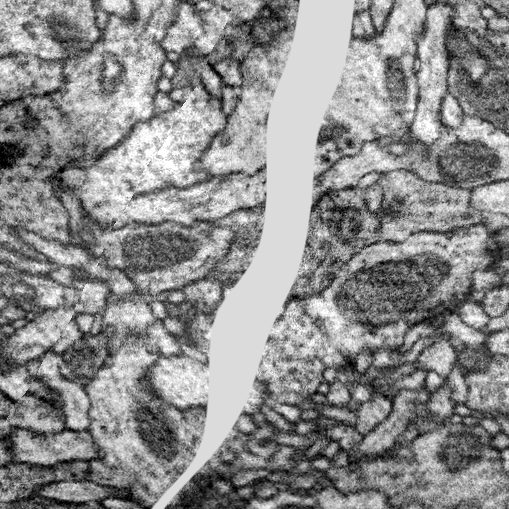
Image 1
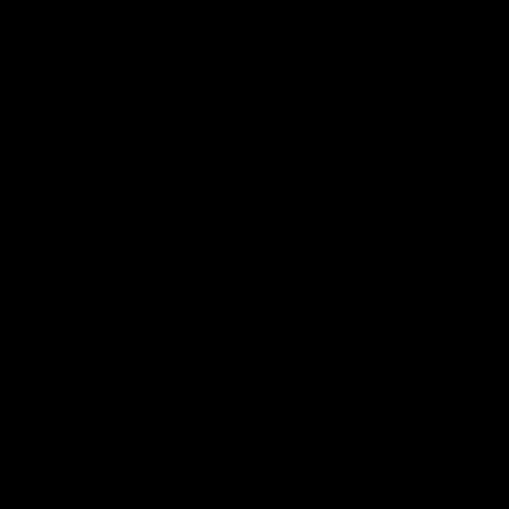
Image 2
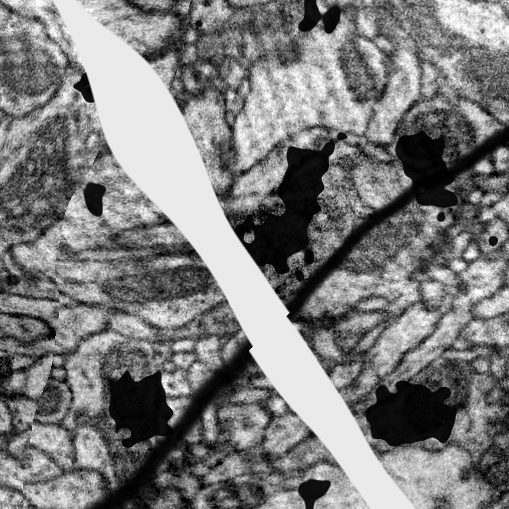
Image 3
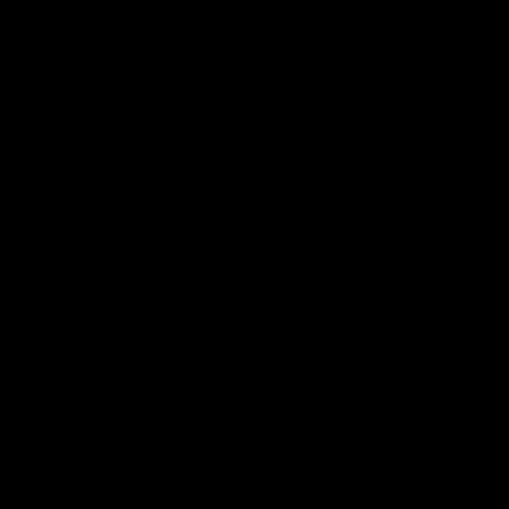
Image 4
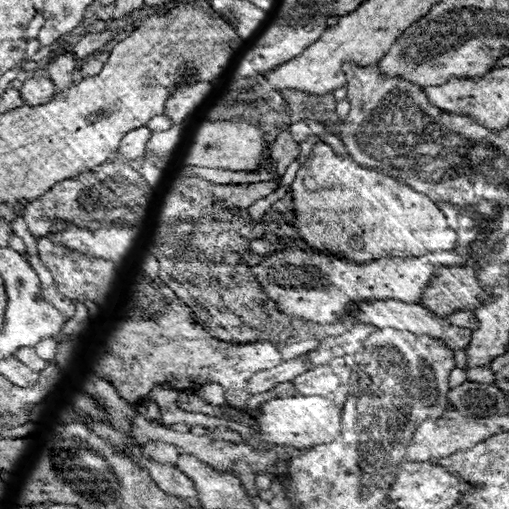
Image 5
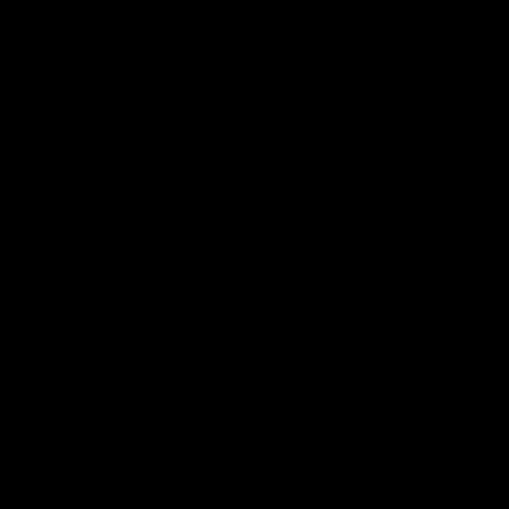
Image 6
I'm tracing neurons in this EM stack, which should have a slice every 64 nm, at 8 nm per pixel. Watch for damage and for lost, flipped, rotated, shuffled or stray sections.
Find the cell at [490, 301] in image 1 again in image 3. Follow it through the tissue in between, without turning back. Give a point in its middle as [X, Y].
[473, 252]

